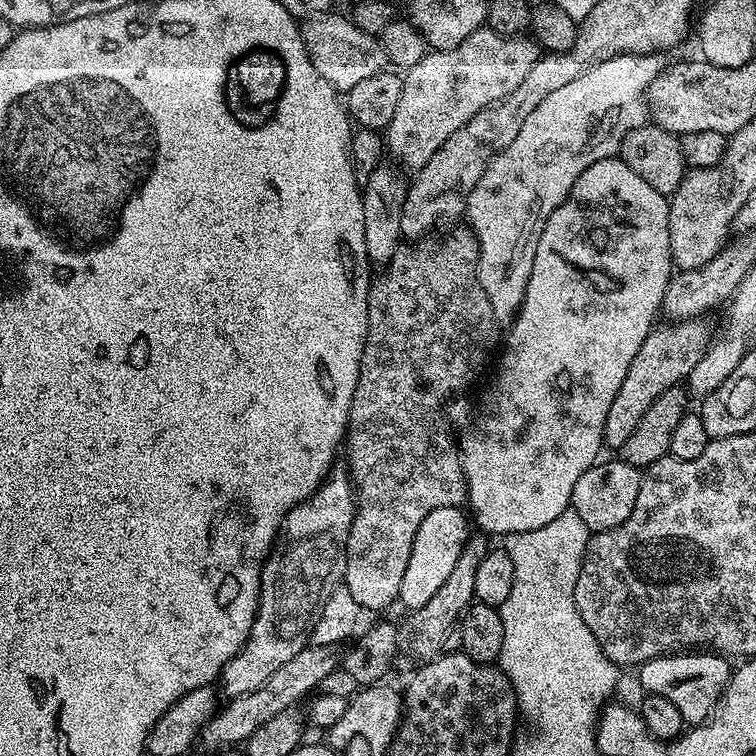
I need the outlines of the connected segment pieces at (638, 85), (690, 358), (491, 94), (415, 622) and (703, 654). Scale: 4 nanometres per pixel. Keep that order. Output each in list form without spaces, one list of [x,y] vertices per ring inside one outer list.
[[[656,54],[647,56],[615,56],[596,64],[586,74],[574,78],[567,86],[554,90],[547,98],[542,98],[534,110],[530,110],[530,118],[522,122],[522,130],[518,130],[518,138],[506,146],[498,156],[488,163],[478,186],[468,195],[466,220],[476,235],[480,247],[480,260],[476,264],[476,278],[480,288],[490,298],[490,306],[494,306],[494,318],[501,326],[511,325],[516,318],[516,311],[526,294],[526,282],[530,282],[530,270],[534,270],[534,254],[538,250],[538,238],[542,238],[542,230],[554,214],[554,210],[570,194],[574,182],[590,166],[599,160],[615,157],[620,151],[622,138],[630,130],[646,123],[648,109],[648,87],[650,82],[662,70],[661,57]]]
[[[684,322],[662,324],[653,327],[646,342],[642,342],[642,350],[634,354],[634,362],[630,362],[630,370],[626,370],[626,379],[622,381],[622,386],[618,386],[618,394],[614,394],[614,402],[610,402],[604,427],[605,449],[620,449],[626,438],[634,434],[638,422],[642,422],[642,414],[646,414],[646,410],[650,410],[650,406],[654,406],[656,399],[666,390],[687,381],[690,370],[694,370],[694,366],[698,366],[702,358],[705,345],[696,344],[696,332],[692,326]]]
[[[487,26],[470,34],[457,48],[429,51],[422,62],[403,73],[402,98],[386,129],[386,148],[391,159],[393,156],[401,160],[409,170],[426,166],[434,150],[454,130],[466,126],[478,110],[486,110],[486,106],[497,104],[511,94],[541,55],[542,49],[535,39],[503,36]]]
[[[473,535],[465,544],[450,578],[446,578],[442,590],[438,590],[438,594],[434,594],[434,598],[430,598],[430,602],[426,602],[426,606],[415,609],[411,614],[408,614],[404,621],[399,621],[398,650],[396,651],[395,662],[397,669],[418,669],[445,651],[446,645],[444,643],[447,642],[448,635],[451,632],[453,635],[461,615],[467,612],[473,603],[474,574],[478,571],[478,565],[482,563],[482,558],[486,558],[486,554],[490,550],[488,540],[487,535]]]
[[[688,650],[683,654],[655,656],[653,660],[639,665],[641,693],[667,698],[678,709],[678,714],[682,714],[685,725],[703,724],[712,715],[732,676],[734,668],[728,663],[727,655],[711,650]]]

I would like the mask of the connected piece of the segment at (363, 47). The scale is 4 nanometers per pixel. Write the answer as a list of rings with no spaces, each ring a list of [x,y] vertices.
[[[321,14],[303,21],[304,45],[310,54],[310,62],[314,62],[314,70],[318,70],[337,92],[346,94],[356,83],[362,82],[362,78],[371,78],[385,71],[388,55],[377,37],[358,30],[347,15],[332,15]]]

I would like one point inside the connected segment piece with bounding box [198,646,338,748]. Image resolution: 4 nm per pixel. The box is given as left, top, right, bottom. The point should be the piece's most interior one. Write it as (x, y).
(233, 724)

